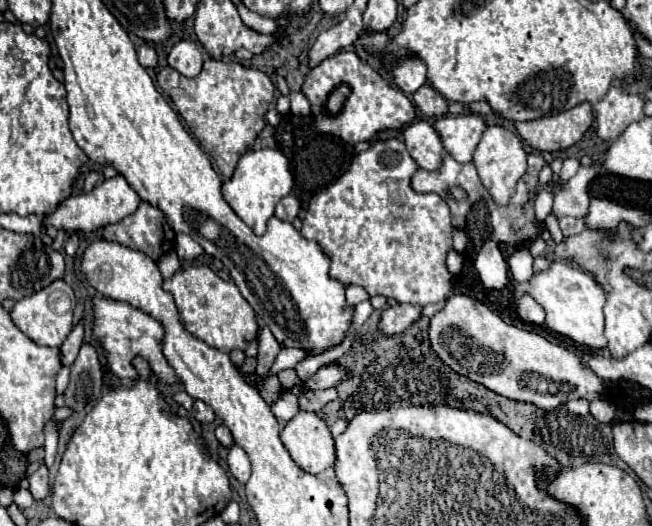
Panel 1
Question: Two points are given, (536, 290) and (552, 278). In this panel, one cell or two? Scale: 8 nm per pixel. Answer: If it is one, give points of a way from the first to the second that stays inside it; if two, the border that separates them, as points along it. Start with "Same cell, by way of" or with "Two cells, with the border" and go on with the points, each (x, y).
Same cell, by way of (544, 284)

